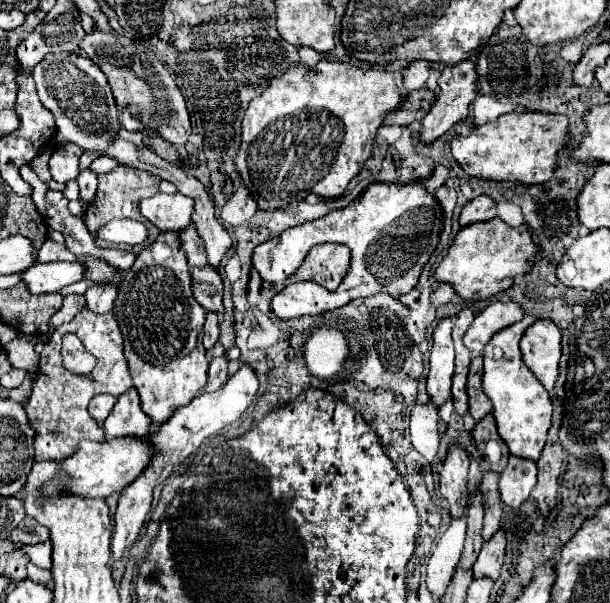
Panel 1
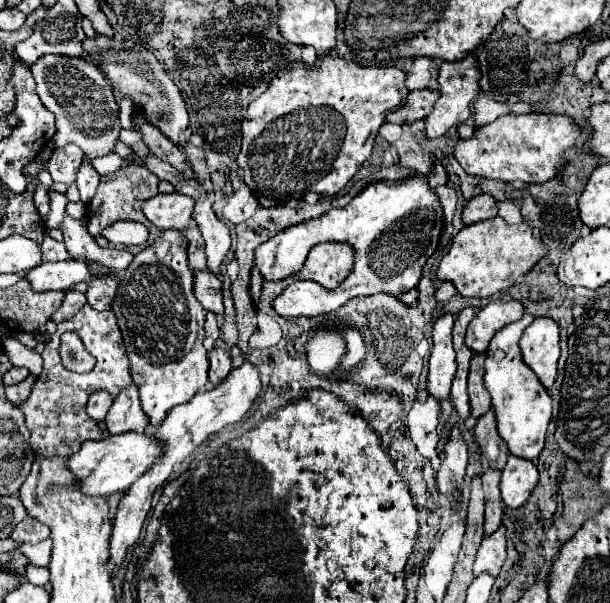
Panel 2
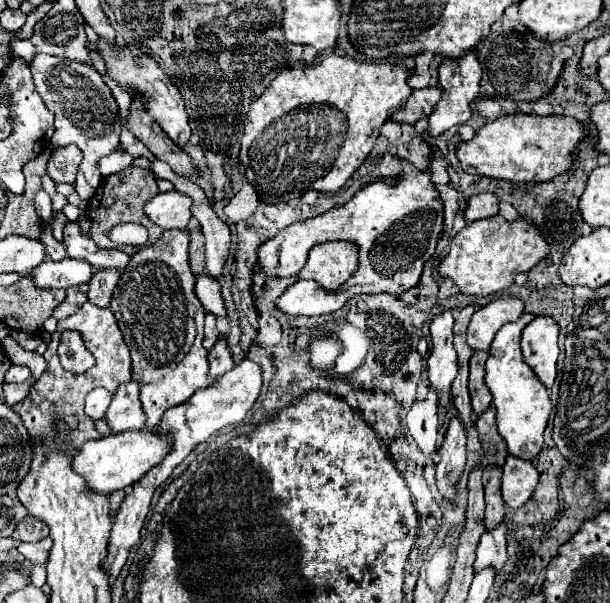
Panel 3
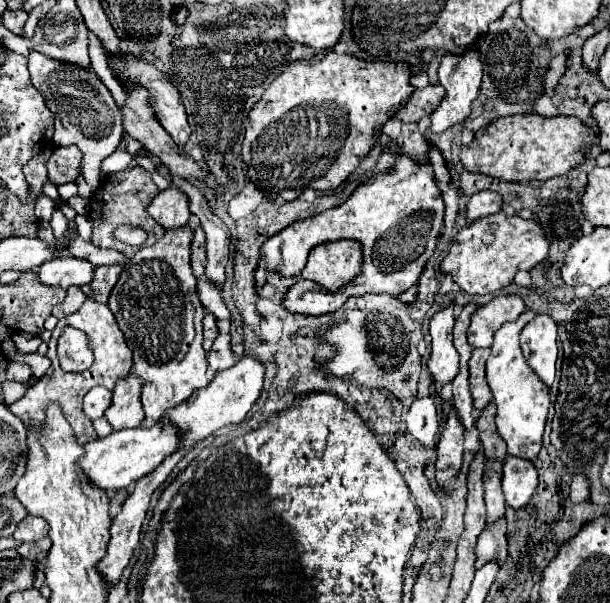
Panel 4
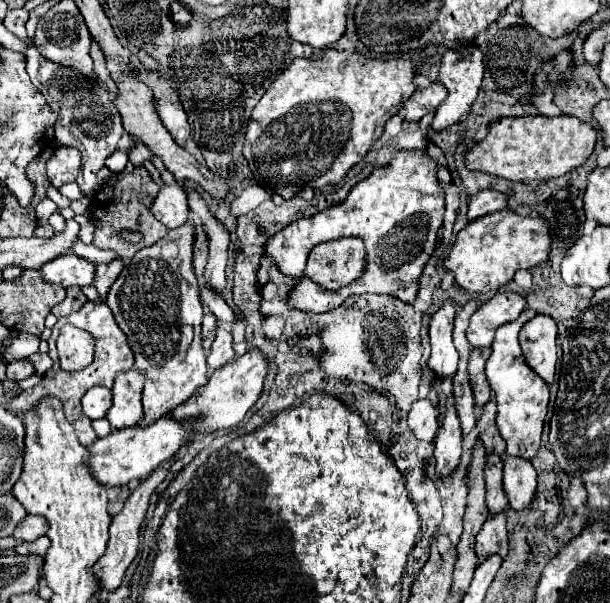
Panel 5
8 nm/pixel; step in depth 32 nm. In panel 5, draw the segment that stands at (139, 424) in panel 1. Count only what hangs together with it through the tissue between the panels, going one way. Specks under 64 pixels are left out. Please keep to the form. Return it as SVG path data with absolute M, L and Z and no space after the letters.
M138 368L116 374L112 386L114 402L106 414L112 428L128 428L140 422L142 386L144 386L144 372L140 372Z

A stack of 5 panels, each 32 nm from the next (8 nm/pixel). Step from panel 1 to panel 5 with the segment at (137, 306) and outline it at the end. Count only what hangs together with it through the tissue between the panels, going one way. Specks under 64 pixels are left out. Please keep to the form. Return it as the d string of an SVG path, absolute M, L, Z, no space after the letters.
M190 222L170 230L154 246L136 252L130 264L126 260L124 270L106 296L108 308L134 350L134 366L146 376L142 392L144 418L138 426L148 426L166 416L178 404L186 402L196 388L208 382L206 356L200 336L202 302L192 266L192 246L194 226Z

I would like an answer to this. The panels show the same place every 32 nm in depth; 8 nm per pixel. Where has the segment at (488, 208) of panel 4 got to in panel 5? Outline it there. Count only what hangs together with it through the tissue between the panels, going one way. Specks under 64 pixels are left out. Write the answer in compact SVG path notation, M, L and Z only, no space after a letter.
M482 190L470 198L468 204L468 218L480 218L498 210L504 210L508 206L508 196L496 190Z

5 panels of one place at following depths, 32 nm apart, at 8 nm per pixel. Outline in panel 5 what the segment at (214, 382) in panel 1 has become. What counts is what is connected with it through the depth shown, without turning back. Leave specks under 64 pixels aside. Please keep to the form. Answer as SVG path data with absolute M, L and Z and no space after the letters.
M218 326L216 338L212 344L212 352L208 356L210 370L216 370L216 368L228 364L230 360L234 360L234 356L236 356L236 352L232 348L232 334L228 330L224 330L222 326Z

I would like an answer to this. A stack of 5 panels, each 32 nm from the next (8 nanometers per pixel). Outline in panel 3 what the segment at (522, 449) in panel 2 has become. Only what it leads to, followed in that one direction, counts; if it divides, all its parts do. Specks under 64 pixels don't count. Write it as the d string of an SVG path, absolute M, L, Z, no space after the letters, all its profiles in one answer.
M524 312L516 322L504 324L504 328L496 332L492 348L490 348L490 356L486 360L486 386L490 388L494 398L492 402L496 406L498 432L506 440L508 452L524 460L536 460L544 444L542 434L548 424L548 416L552 408L548 388L538 380L532 368L524 362L522 350L520 350L520 334L532 318L534 316L530 312Z

